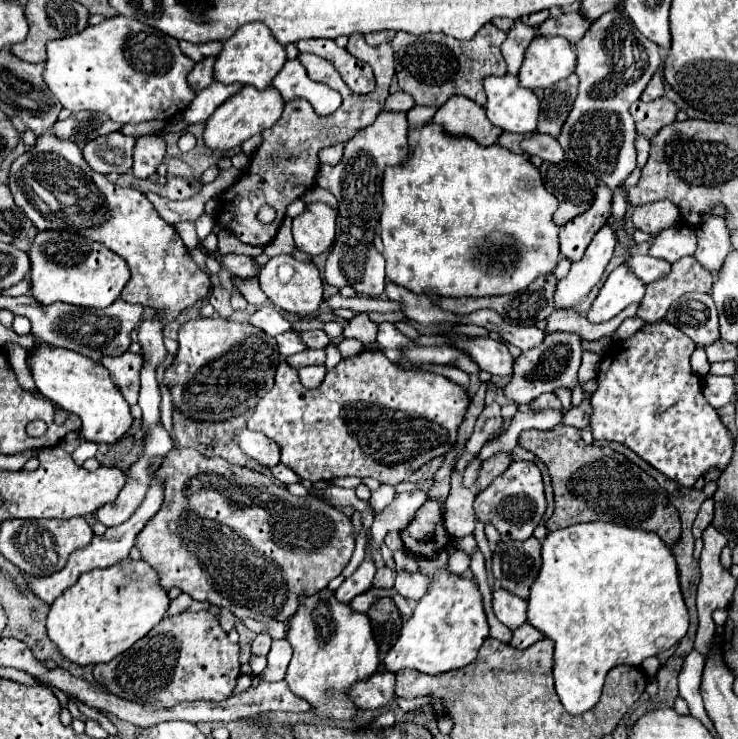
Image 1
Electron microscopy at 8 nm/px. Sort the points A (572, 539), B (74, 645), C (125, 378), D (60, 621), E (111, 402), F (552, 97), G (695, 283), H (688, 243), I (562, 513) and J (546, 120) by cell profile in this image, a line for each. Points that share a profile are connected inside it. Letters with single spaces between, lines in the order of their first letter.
A
B D
C
E
F J
G
H
I

